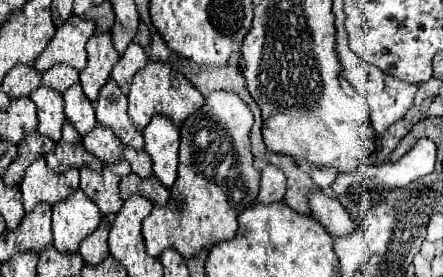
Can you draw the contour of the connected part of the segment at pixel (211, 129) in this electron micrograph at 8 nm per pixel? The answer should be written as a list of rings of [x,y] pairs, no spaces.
[[[212,92],[200,112],[194,112],[180,126],[180,164],[178,178],[170,188],[170,198],[166,206],[152,208],[152,212],[142,220],[142,236],[146,252],[152,258],[160,258],[166,248],[178,250],[182,258],[196,256],[202,248],[212,248],[222,240],[230,240],[238,230],[238,214],[256,202],[260,188],[260,172],[252,164],[250,152],[250,128],[252,128],[252,110],[244,100],[234,92]]]

